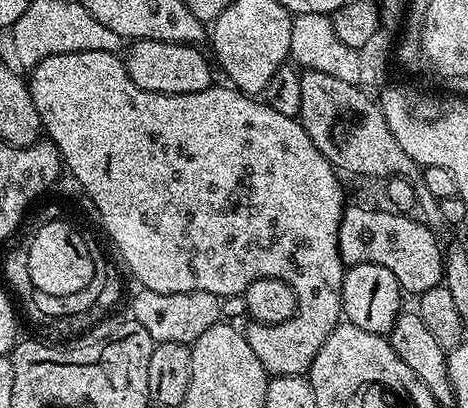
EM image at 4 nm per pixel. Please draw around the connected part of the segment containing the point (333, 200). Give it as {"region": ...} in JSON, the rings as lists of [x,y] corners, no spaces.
{"region":[[[103,50],[57,54],[55,57],[45,58],[31,69],[31,75],[27,80],[29,93],[35,102],[35,110],[39,110],[41,115],[44,135],[61,151],[68,175],[82,183],[88,202],[93,203],[94,210],[101,215],[100,227],[104,235],[112,240],[116,255],[118,252],[125,259],[125,264],[133,271],[138,285],[155,290],[156,293],[207,292],[228,298],[235,294],[242,295],[247,286],[259,278],[271,277],[287,282],[287,286],[291,286],[291,290],[295,290],[297,295],[296,314],[282,324],[250,323],[250,328],[246,327],[244,333],[247,342],[251,342],[251,350],[255,350],[255,358],[263,362],[270,377],[308,373],[311,362],[315,362],[315,354],[319,354],[319,346],[327,342],[327,334],[335,330],[343,316],[341,287],[346,265],[341,263],[337,235],[341,215],[347,207],[347,199],[345,200],[345,192],[341,189],[341,176],[337,168],[316,148],[298,117],[279,114],[279,110],[271,110],[271,106],[264,99],[246,96],[232,86],[210,86],[206,92],[174,96],[169,96],[166,92],[148,92],[131,82],[131,74],[127,74],[125,61],[118,53],[107,53]]]}

